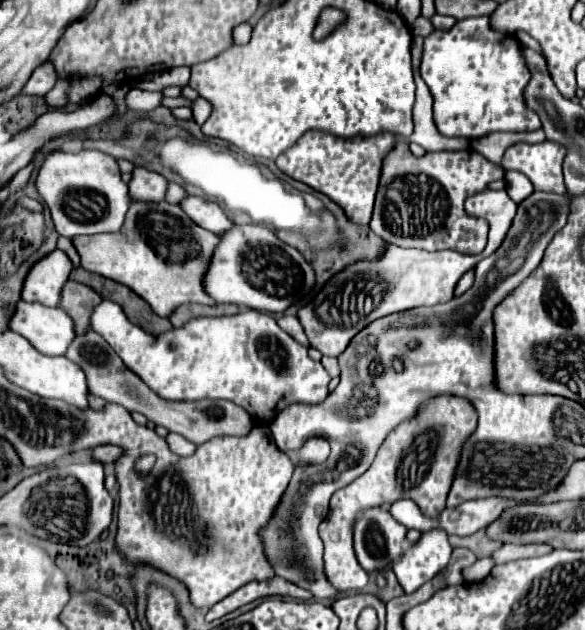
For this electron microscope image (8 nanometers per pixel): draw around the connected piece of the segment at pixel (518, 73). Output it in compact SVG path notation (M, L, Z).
M465 18L459 20L451 30L433 30L425 36L423 60L421 60L421 78L433 94L433 112L435 124L443 136L463 136L469 140L487 136L491 132L521 132L521 130L539 130L539 116L529 110L523 102L523 90L531 80L531 74L525 66L523 52L519 42L511 34L495 32L489 28L489 18Z

